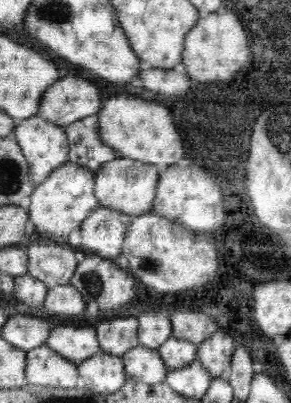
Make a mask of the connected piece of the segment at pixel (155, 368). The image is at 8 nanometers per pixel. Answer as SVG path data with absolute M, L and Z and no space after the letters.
M139 345L126 351L121 358L128 379L150 386L165 382L169 370L158 349Z

